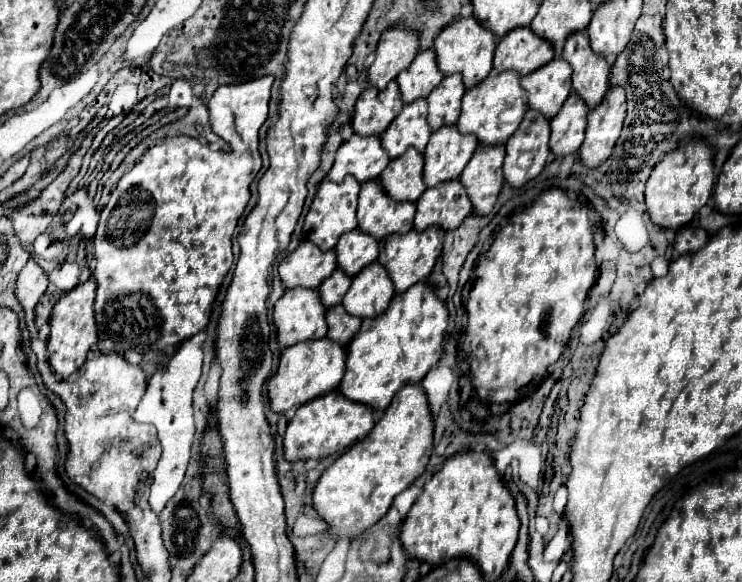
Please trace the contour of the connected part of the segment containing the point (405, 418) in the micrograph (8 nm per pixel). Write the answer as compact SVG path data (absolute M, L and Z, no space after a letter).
M405 384L387 406L375 428L343 452L319 478L313 506L337 536L353 538L373 526L393 504L393 498L423 474L433 448L435 420L427 394L419 384Z

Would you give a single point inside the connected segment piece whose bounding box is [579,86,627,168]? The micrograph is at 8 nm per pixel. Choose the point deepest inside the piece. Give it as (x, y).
(605, 122)

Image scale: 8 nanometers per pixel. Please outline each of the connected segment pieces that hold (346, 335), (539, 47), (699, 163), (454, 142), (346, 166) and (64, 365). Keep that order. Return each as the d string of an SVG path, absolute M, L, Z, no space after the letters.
M341 304L339 306L331 306L327 310L327 326L329 326L329 338L339 342L339 344L349 344L353 334L359 330L361 326L361 318L349 314Z
M515 28L507 32L503 38L499 38L493 68L497 72L513 68L523 76L551 62L553 56L555 48L549 40L543 40L531 28Z
M689 140L687 144L665 152L663 160L651 170L645 186L645 202L651 222L661 228L679 230L691 224L697 212L707 204L715 184L713 148L705 140Z
M441 126L439 130L435 130L423 152L425 184L431 188L445 180L459 178L475 148L477 138L473 134L461 134L457 126Z
M353 134L339 146L335 164L329 170L327 178L333 182L341 182L347 174L353 174L359 182L365 182L377 178L387 162L389 158L379 142L379 136Z
M89 278L87 282L75 286L71 292L65 292L51 312L51 334L47 340L47 352L49 352L49 364L55 374L61 378L71 376L75 370L79 370L85 362L87 352L99 342L97 338L97 326L93 318L93 300L95 300L95 280Z

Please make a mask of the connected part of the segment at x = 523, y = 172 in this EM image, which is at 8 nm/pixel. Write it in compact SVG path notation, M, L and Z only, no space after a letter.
M527 110L521 126L505 142L505 180L519 188L535 178L549 156L549 118L537 110Z

